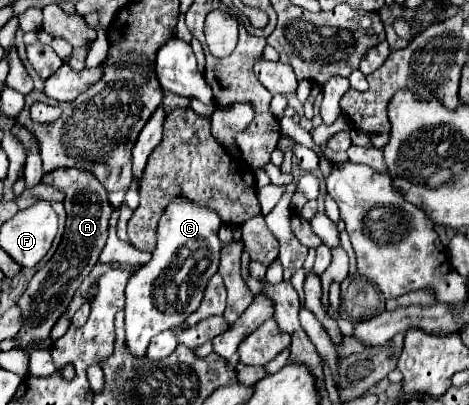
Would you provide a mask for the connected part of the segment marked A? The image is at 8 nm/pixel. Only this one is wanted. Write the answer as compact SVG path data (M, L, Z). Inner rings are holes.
M58 169L58 191L62 191L64 207L66 207L66 231L60 241L60 247L52 255L52 259L36 271L28 289L18 299L18 307L24 315L24 327L16 335L18 345L28 345L36 339L46 339L50 329L64 313L68 303L72 301L74 291L80 287L84 277L92 271L98 261L98 255L108 239L108 221L114 207L108 201L108 193L104 185L90 173L82 169Z

